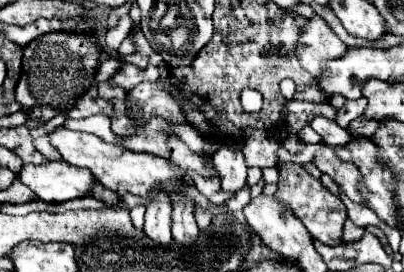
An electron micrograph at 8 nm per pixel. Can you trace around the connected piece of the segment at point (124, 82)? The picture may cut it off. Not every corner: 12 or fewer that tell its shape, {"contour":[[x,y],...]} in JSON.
{"contour":[[123,64],[109,80],[111,86],[131,92],[137,84],[159,78],[157,68],[139,70]]}

